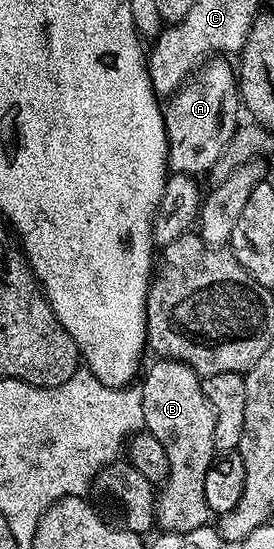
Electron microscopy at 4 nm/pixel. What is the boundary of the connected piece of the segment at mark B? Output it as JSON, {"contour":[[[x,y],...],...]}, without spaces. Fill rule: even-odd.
{"contour":[[[159,358],[156,364],[146,372],[141,380],[143,390],[143,423],[146,431],[164,444],[169,458],[168,478],[157,492],[155,502],[155,519],[158,527],[165,532],[188,532],[208,527],[207,516],[212,515],[211,507],[205,502],[205,474],[211,461],[215,459],[215,443],[213,442],[213,406],[209,406],[209,398],[203,393],[203,382],[200,373],[192,365],[182,364],[180,360]]]}

